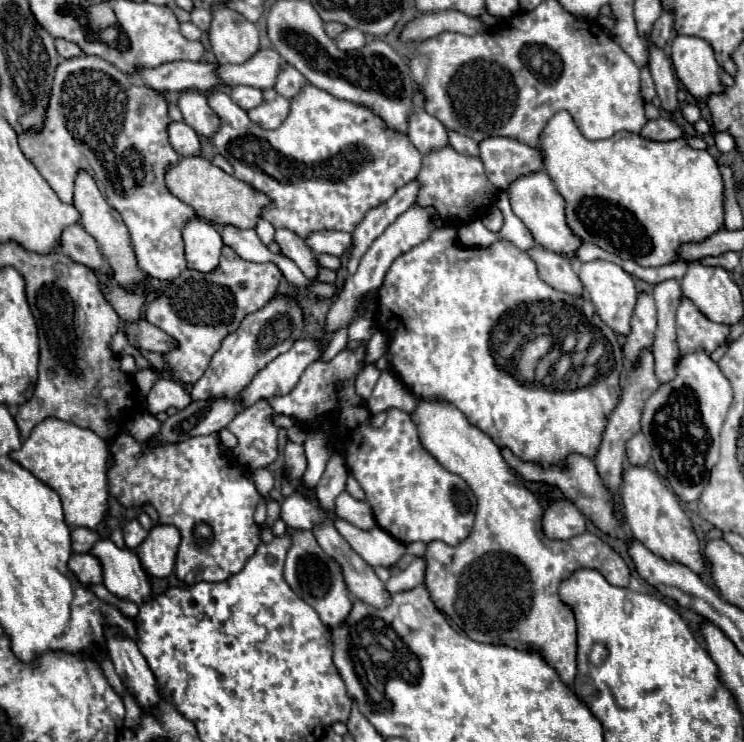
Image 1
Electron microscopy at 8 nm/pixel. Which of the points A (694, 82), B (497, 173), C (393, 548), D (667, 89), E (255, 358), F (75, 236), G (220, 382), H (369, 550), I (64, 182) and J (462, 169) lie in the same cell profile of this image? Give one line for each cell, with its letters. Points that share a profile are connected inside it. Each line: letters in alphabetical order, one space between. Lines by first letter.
A
B
C H
D
E G
F
I
J

